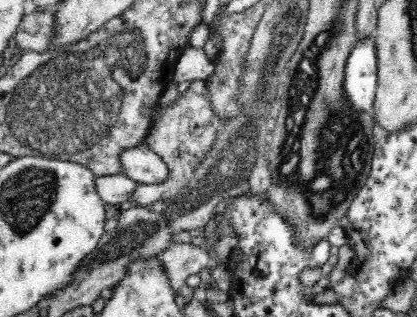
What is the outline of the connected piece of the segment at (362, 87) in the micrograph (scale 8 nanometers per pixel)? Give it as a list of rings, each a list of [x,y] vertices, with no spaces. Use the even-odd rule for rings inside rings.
[[[373,34],[355,42],[349,54],[344,79],[348,101],[357,109],[372,110],[378,86],[378,57]]]

